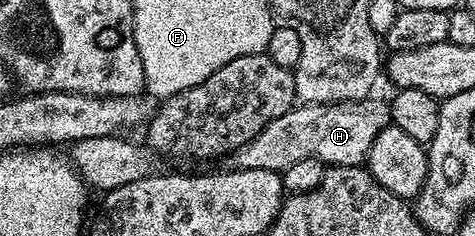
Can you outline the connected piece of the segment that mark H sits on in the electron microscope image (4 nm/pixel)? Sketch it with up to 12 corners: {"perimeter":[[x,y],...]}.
{"perimeter":[[386,101],[298,103],[231,156],[281,174],[301,160],[361,166]]}

